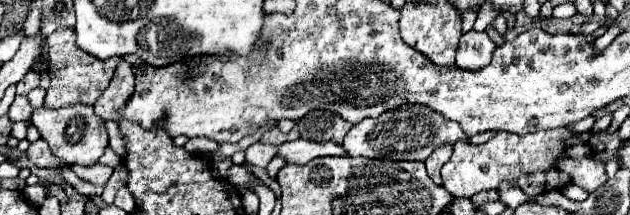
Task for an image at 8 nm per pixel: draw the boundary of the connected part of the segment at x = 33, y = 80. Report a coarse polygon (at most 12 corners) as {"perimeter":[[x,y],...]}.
{"perimeter":[[30,72],[16,84],[16,94],[26,96],[38,88],[40,74]]}

